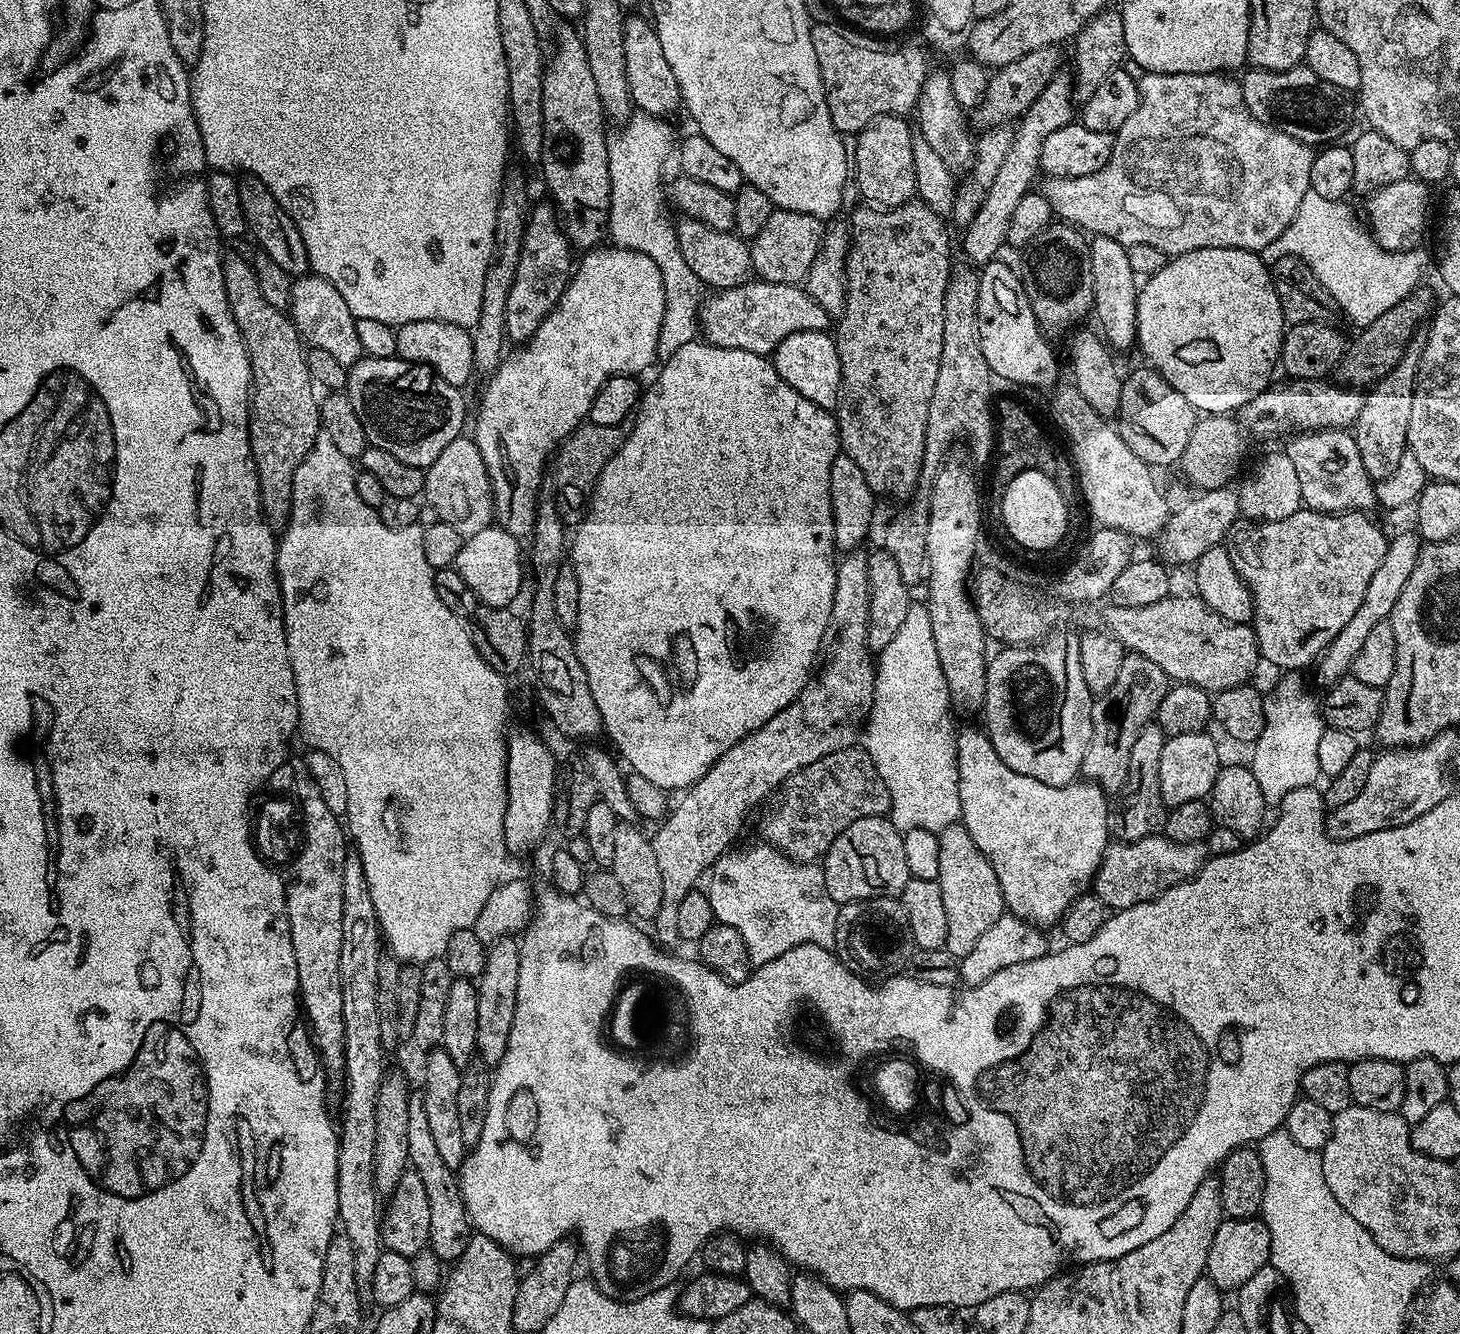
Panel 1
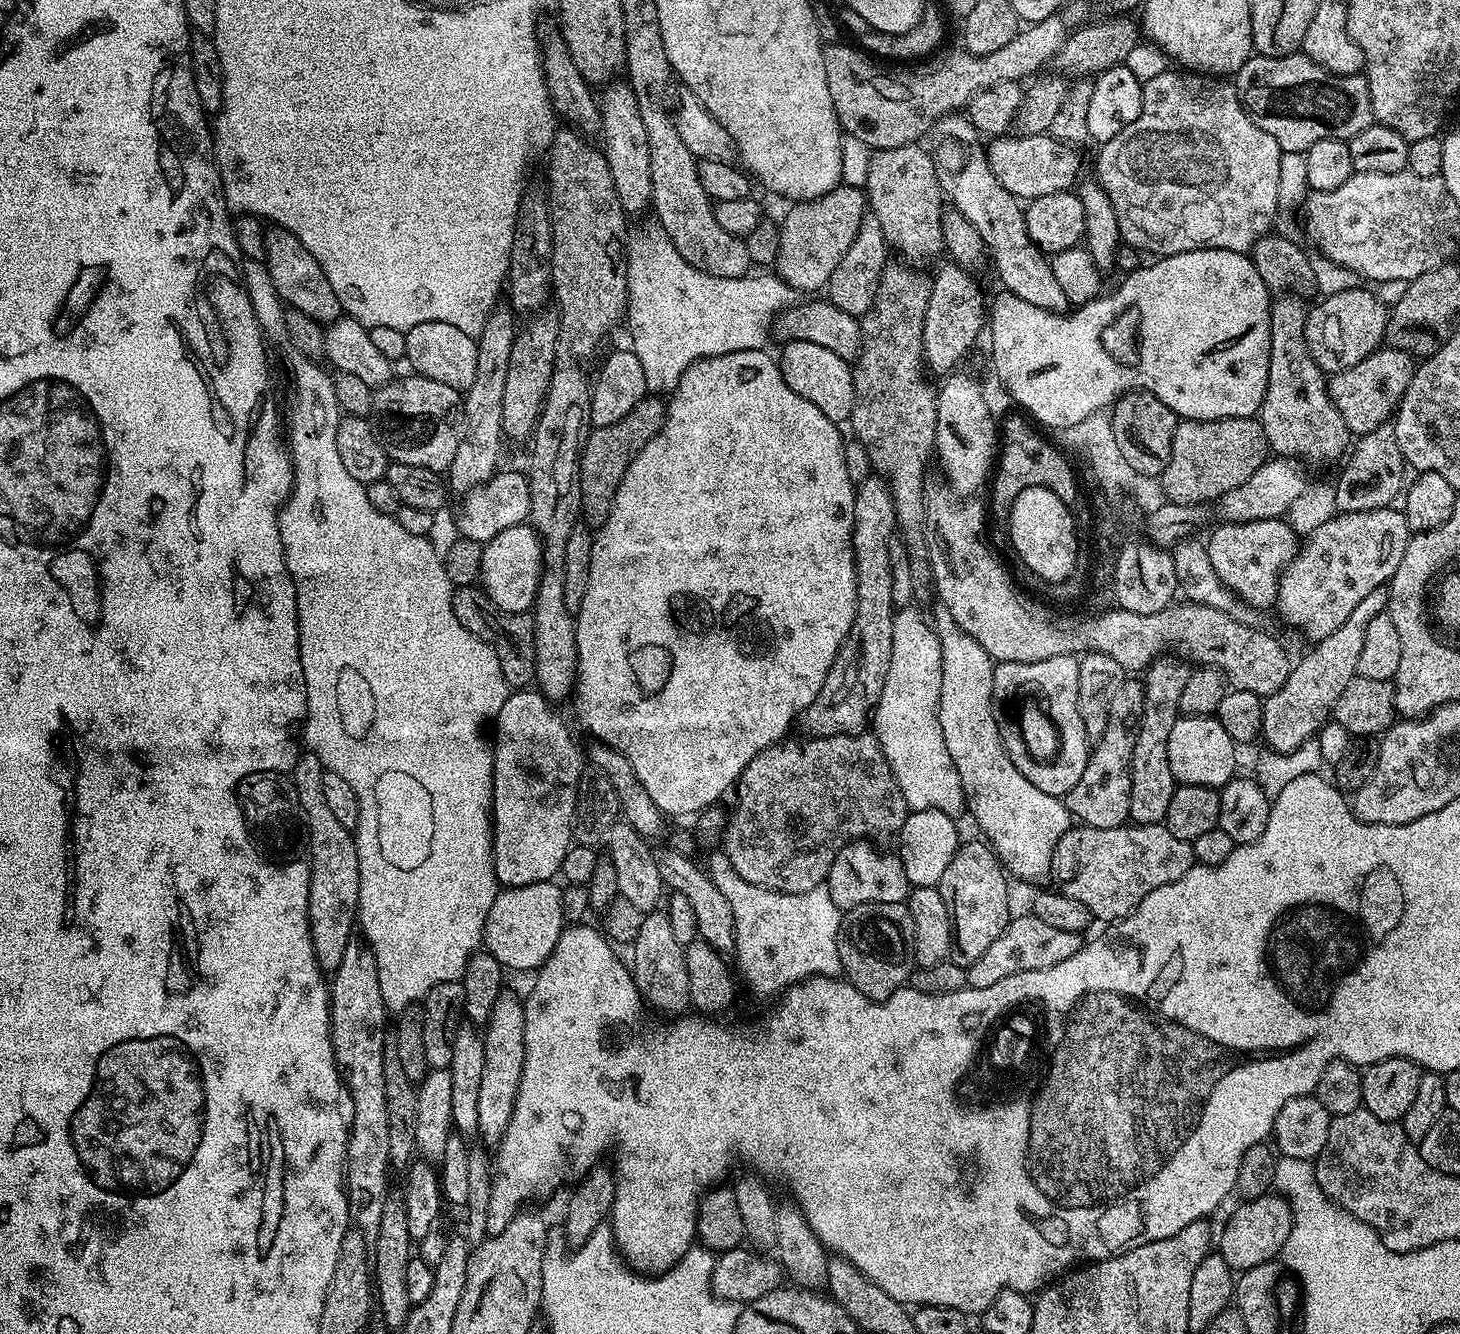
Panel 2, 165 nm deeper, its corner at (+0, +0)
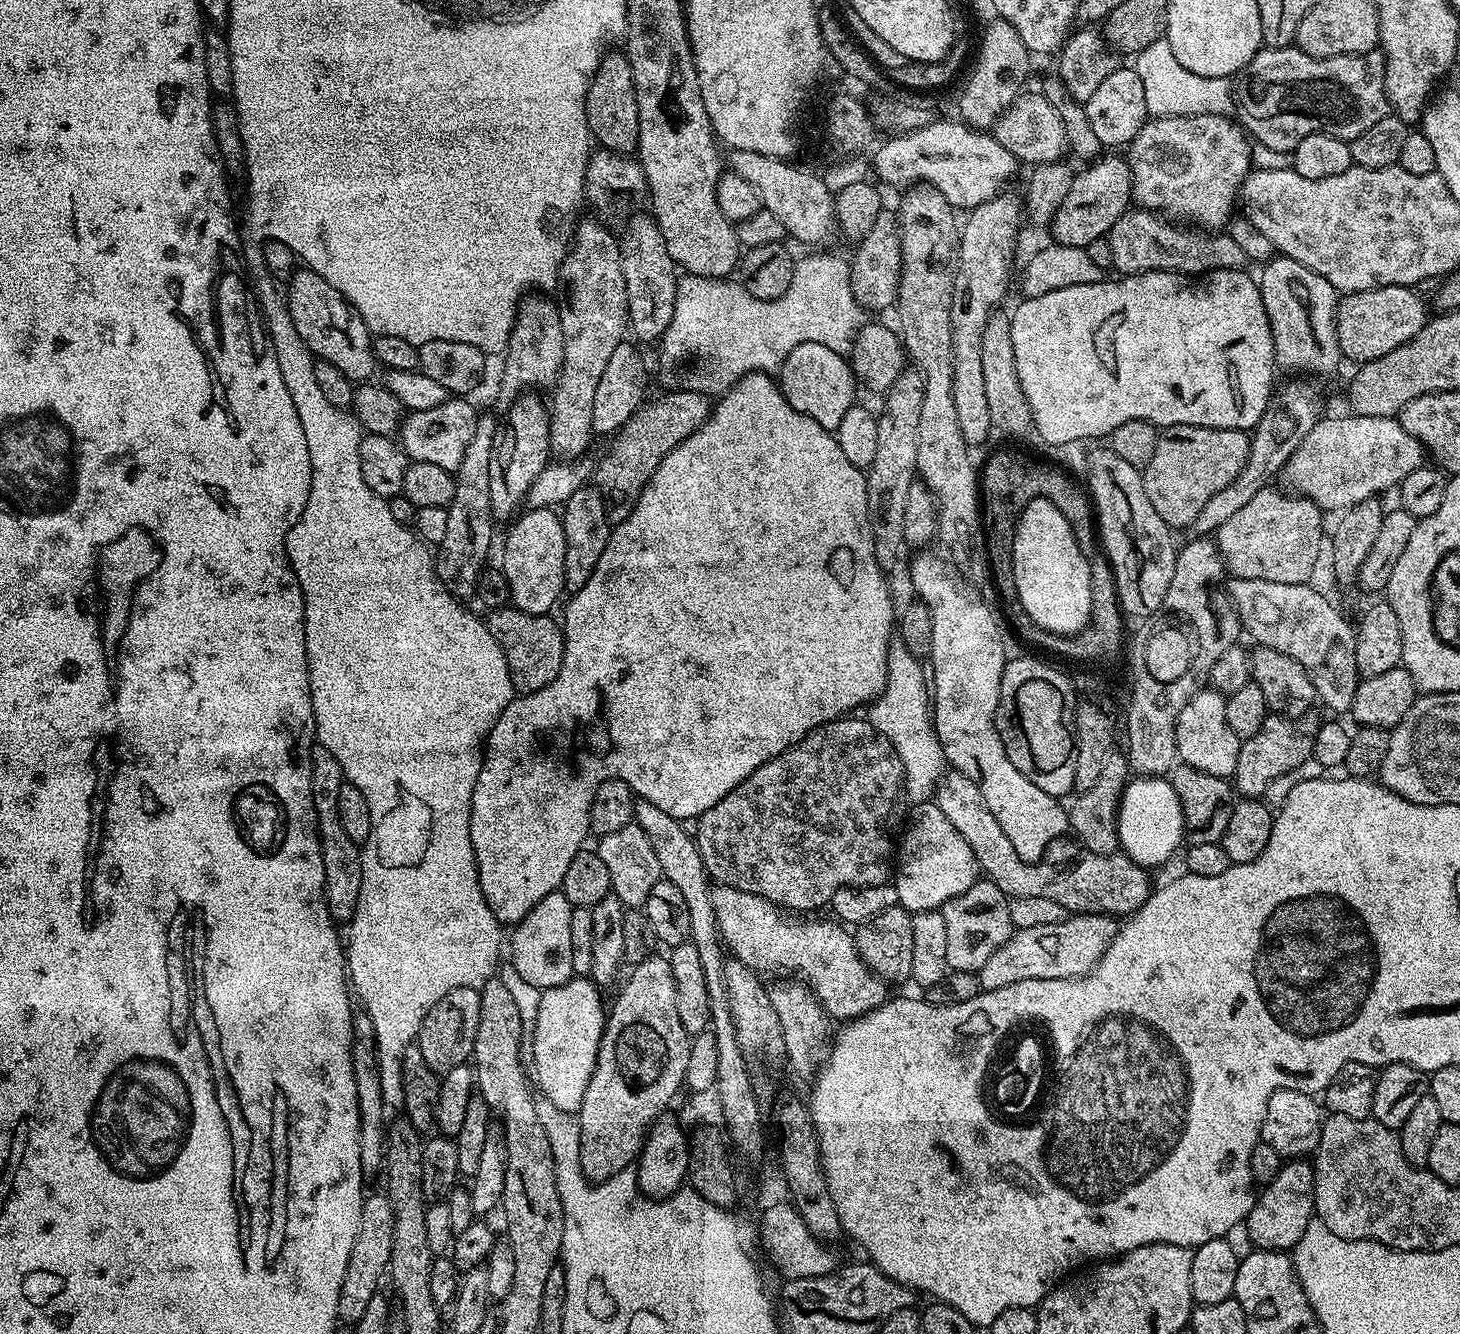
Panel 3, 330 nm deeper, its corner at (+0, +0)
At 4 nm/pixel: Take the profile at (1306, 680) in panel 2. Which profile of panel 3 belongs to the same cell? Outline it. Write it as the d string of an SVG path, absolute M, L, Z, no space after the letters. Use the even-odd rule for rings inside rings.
M1269 714L1262 722L1262 730L1254 734L1254 738L1243 741L1238 754L1238 766L1234 777L1234 788L1241 797L1263 797L1266 786L1274 782L1274 778L1282 778L1282 774L1290 774L1302 762L1312 759L1314 738L1318 727L1315 715L1307 716L1277 716Z

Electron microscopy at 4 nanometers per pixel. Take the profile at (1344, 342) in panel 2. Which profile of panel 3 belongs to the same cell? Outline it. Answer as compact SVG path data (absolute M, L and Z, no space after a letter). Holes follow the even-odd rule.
M1399 284L1398 286L1382 286L1361 292L1349 292L1336 305L1336 333L1341 357L1356 360L1357 365L1365 364L1368 360L1382 358L1382 354L1390 354L1390 350L1398 350L1414 334L1418 334L1428 323L1430 312L1424 309L1424 300L1417 289L1412 286Z

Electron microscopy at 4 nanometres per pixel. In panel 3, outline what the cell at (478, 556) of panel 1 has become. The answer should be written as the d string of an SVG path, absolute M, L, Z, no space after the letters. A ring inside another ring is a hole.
M528 508L521 511L511 521L512 529L504 540L504 564L502 571L506 582L510 586L512 595L511 603L518 610L526 614L538 614L539 616L551 613L556 604L560 592L565 591L564 567L566 566L566 534L564 533L564 521L551 508Z

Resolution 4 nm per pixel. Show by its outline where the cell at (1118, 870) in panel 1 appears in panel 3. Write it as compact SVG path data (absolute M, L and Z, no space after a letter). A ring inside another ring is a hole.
M955 770L945 771L940 777L934 802L946 818L950 818L954 830L970 842L974 858L980 864L980 871L987 879L992 880L1011 898L1051 898L1064 908L1065 913L1102 914L1113 918L1127 918L1139 910L1148 901L1154 891L1154 884L1148 881L1149 869L1138 865L1125 854L1099 856L1086 850L1075 839L1057 838L1044 849L1041 860L1031 862L1018 858L1018 850L1010 838L998 826L998 818L990 814L986 798L982 798L980 784L974 778Z

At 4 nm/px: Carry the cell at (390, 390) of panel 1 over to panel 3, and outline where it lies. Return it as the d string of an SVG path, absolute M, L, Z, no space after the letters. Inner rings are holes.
M450 398L442 406L433 406L431 410L409 411L403 417L398 429L398 443L404 449L409 461L430 462L433 466L442 466L442 470L455 473L470 438L474 438L478 409L468 398Z

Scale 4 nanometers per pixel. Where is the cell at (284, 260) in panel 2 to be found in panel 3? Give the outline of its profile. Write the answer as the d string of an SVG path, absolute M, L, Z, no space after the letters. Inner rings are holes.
M307 266L297 267L292 273L292 279L286 284L286 295L294 327L298 334L302 334L302 342L306 342L317 360L330 362L330 366L346 374L350 381L368 382L373 379L372 371L378 368L372 352L374 337L346 297L338 294L322 274Z

